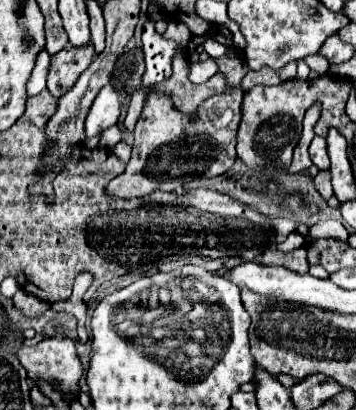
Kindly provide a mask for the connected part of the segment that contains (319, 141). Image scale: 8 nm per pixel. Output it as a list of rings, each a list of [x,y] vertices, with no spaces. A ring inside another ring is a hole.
[[[316,136],[312,140],[312,144],[310,144],[310,158],[312,158],[312,164],[318,170],[328,170],[330,168],[330,158],[328,158],[328,150],[326,150],[326,138]]]

